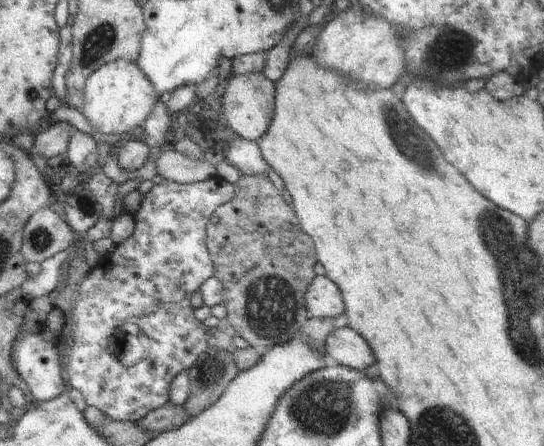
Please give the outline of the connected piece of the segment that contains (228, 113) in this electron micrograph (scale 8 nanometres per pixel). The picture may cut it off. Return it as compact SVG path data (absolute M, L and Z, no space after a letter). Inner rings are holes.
M242 73L231 75L222 97L222 110L228 127L240 138L258 142L266 135L274 117L276 101L275 83L263 73Z

